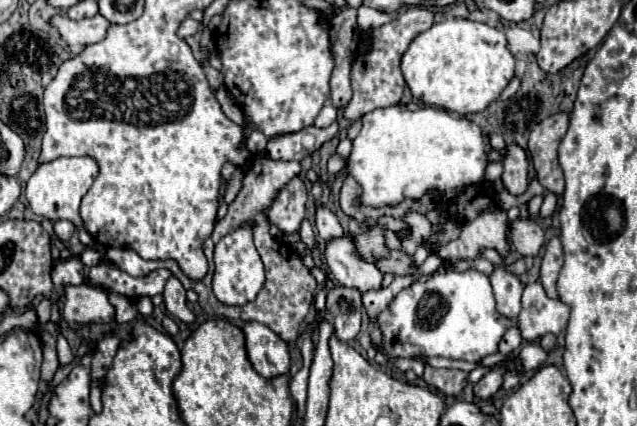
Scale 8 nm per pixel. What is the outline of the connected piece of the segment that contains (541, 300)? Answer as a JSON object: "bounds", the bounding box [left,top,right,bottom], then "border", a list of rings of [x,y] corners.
{"bounds":[517,281,569,341],"border":[[[539,281],[529,283],[523,291],[523,309],[517,317],[521,335],[527,341],[547,333],[557,335],[569,321],[569,305],[561,299],[549,299]]]}

